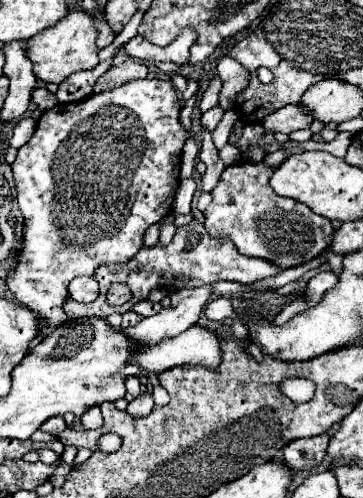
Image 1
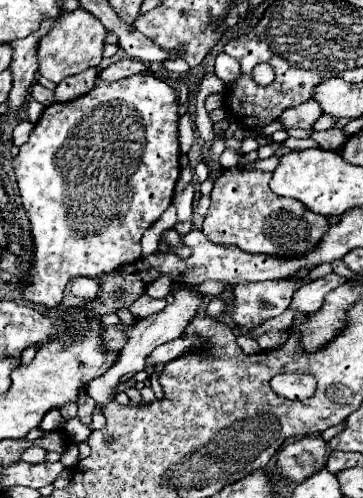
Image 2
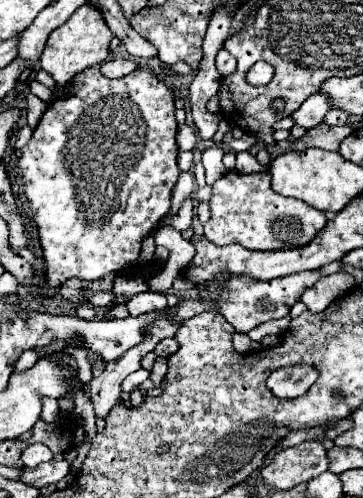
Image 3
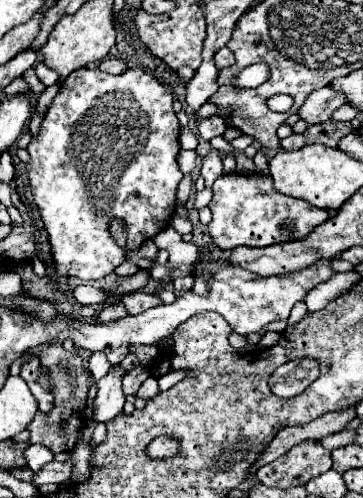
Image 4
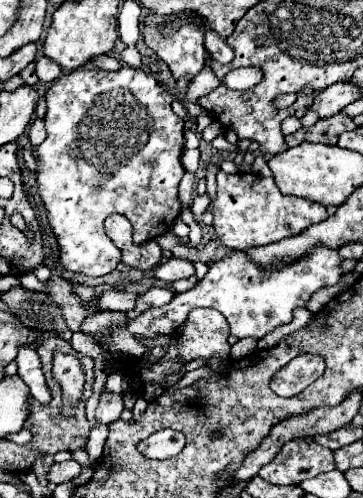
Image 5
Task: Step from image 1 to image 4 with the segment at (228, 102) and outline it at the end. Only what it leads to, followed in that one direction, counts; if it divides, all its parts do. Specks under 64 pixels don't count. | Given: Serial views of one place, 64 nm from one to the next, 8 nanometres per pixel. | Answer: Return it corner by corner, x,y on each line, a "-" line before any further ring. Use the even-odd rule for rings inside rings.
224,46
222,50
218,50
216,52
216,56
214,56
214,60
216,60
216,68
228,68
228,66
232,66
234,64
234,56
232,56
232,52

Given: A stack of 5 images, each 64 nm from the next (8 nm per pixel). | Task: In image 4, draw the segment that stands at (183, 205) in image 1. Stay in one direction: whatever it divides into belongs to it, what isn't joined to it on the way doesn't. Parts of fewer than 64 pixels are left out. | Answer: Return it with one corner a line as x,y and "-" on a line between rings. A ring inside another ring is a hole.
174,214
172,220
170,220
170,226
172,226
176,232
180,232
180,234
188,234
188,232
192,232
192,222
190,222
188,214
186,214
186,216

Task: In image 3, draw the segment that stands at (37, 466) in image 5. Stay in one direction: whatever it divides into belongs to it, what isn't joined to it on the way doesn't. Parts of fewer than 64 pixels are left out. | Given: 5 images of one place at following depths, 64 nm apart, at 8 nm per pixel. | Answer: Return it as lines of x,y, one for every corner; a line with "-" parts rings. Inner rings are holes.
32,444
22,452
22,462
28,468
36,468
38,464
48,462
48,460
52,460
52,452
42,444

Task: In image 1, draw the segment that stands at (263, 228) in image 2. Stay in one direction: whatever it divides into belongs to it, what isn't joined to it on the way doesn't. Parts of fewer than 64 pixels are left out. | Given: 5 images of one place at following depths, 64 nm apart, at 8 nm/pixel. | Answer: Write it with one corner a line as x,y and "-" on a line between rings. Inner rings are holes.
238,162
228,166
220,176
218,186
212,190
212,202
204,210
204,226
212,236
230,236
240,254
262,258
288,270
318,258
330,248
334,228
308,206
278,196
268,184
272,170
274,168
264,162

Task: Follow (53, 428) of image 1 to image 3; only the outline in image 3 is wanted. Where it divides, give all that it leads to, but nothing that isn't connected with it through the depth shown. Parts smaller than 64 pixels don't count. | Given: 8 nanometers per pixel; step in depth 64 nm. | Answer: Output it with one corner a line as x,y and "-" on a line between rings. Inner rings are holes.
44,400
44,408
42,408
42,420
46,424
52,424
56,422
60,416
60,408
58,408
58,402
56,400

